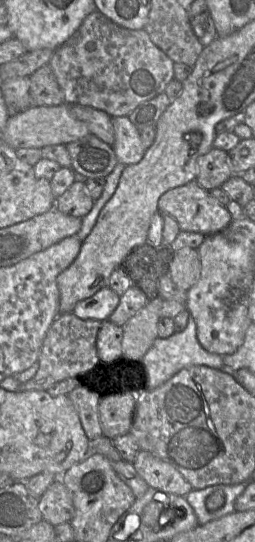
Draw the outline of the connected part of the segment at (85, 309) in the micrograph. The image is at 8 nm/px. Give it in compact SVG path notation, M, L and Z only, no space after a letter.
M104 287L92 297L78 302L72 313L82 320L106 321L118 307L120 297L109 287Z

